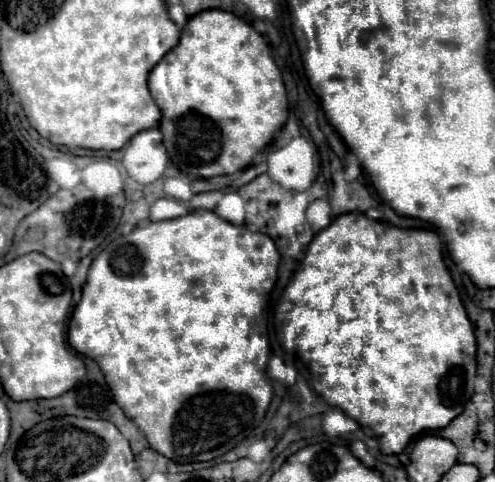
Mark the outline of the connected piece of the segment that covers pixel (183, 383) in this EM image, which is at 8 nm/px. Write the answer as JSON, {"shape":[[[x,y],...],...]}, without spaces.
{"shape":[[[193,210],[185,216],[163,220],[163,222],[145,222],[137,226],[133,232],[115,238],[95,260],[91,262],[87,282],[83,286],[83,298],[75,306],[73,316],[69,320],[69,344],[79,354],[89,356],[99,364],[99,368],[105,374],[107,386],[113,392],[115,402],[125,412],[127,418],[131,418],[139,430],[147,436],[149,446],[157,450],[159,454],[175,460],[175,462],[205,462],[223,456],[231,448],[235,448],[245,436],[251,434],[253,428],[257,428],[267,412],[267,406],[271,402],[271,384],[267,378],[267,360],[269,360],[269,342],[265,336],[255,332],[253,320],[263,312],[265,300],[269,292],[275,286],[277,280],[277,266],[279,266],[279,252],[275,248],[275,242],[261,232],[251,232],[247,226],[235,226],[227,224],[227,220],[215,216],[211,210]]]}

